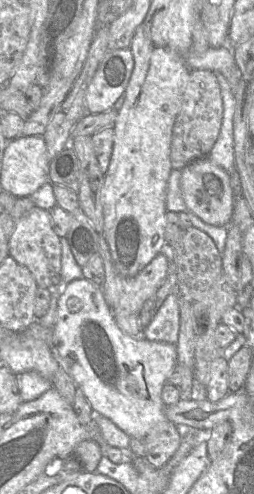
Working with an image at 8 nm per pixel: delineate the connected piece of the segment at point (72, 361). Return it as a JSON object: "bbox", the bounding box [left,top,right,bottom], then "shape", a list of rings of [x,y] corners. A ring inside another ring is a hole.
{"bbox":[52,278,178,437],"shape":[[[84,278],[63,285],[58,298],[52,345],[61,368],[82,389],[94,413],[109,418],[130,437],[145,437],[158,424],[169,421],[165,415],[162,389],[178,363],[176,345],[125,334],[118,326],[101,286]]]}

